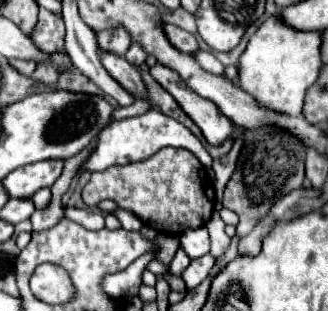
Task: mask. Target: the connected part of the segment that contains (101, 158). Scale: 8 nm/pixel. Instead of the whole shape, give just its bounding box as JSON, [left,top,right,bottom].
[82,110,212,170]

